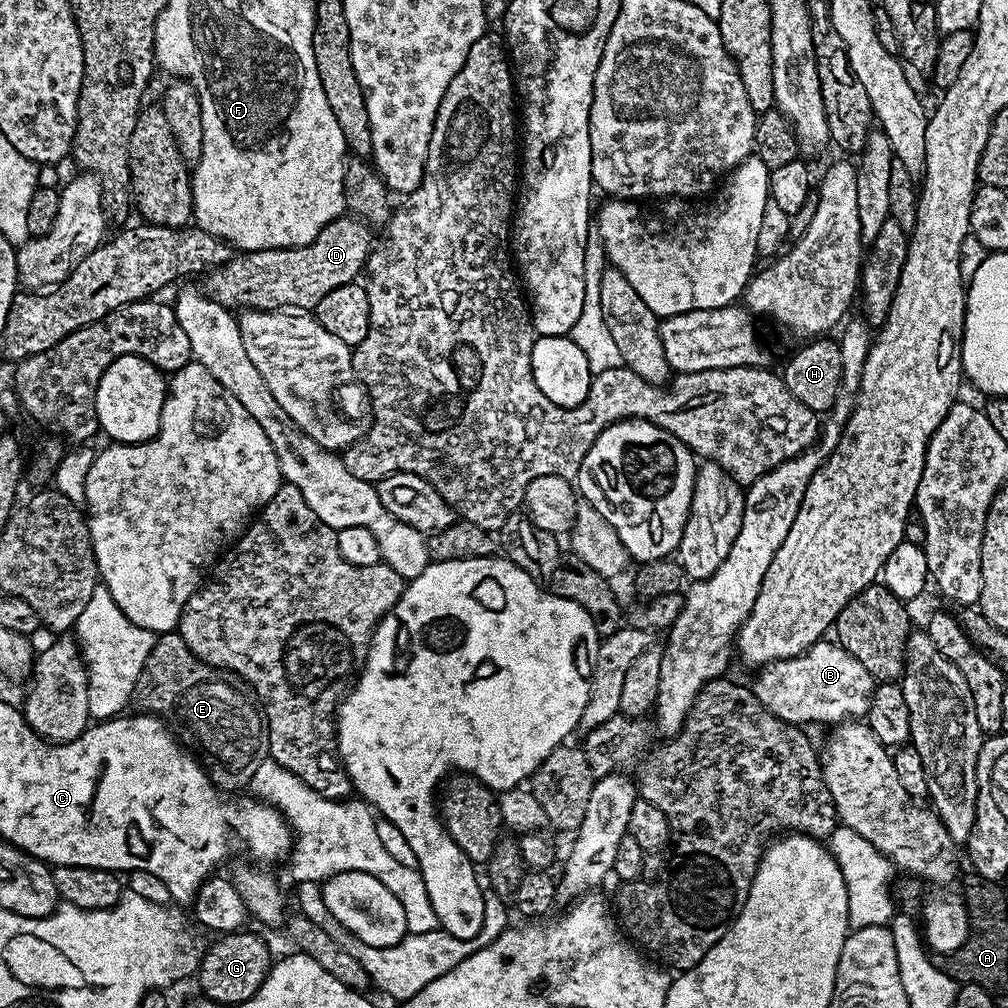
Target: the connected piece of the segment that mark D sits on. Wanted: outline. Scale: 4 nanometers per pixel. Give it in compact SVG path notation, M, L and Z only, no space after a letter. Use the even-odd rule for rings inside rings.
M345 214L337 218L334 222L330 222L321 232L318 234L318 238L314 238L312 244L306 246L298 246L297 248L263 248L257 252L245 251L244 256L240 254L233 255L232 259L227 260L222 266L211 269L203 277L204 284L202 283L202 291L208 299L218 302L222 307L229 310L251 310L253 312L275 312L277 310L312 310L315 309L318 302L322 302L322 298L326 298L326 294L330 294L330 290L338 290L338 286L343 284L351 284L357 279L356 276L365 271L368 263L370 253L373 251L374 243L372 244L372 236L370 233L369 225L365 224L364 221L356 219L351 214Z

